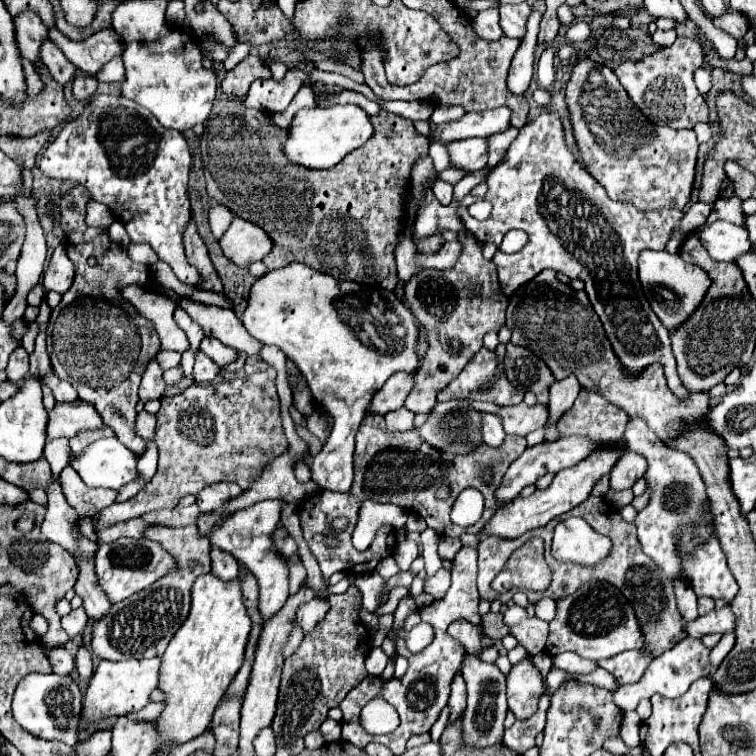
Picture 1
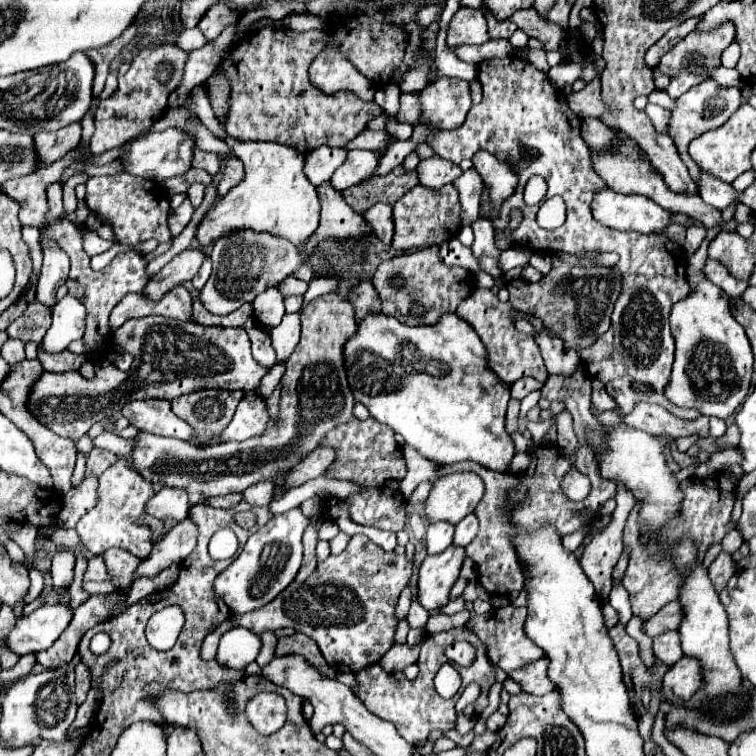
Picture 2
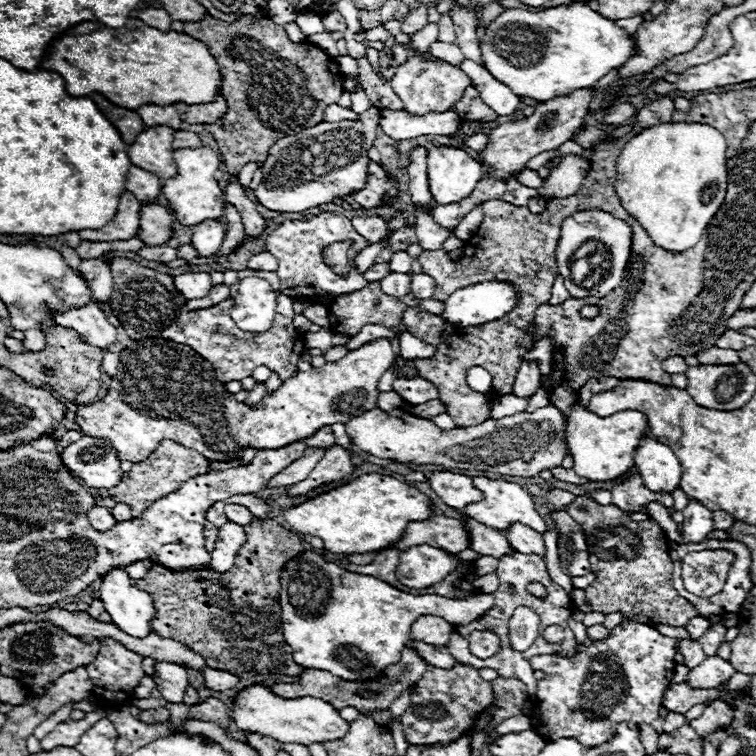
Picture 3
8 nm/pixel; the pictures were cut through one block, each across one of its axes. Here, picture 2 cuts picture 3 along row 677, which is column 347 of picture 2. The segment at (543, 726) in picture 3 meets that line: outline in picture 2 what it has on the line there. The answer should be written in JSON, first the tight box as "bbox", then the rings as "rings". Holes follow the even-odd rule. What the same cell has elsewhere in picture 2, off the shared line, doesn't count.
{"bbox":[234,534,412,672],"rings":[[[358,534],[350,538],[342,554],[330,554],[320,562],[310,580],[302,584],[292,582],[282,594],[278,594],[278,598],[274,598],[274,602],[262,606],[262,610],[234,616],[234,622],[256,634],[262,634],[264,630],[274,632],[280,628],[294,628],[318,644],[326,662],[334,666],[336,672],[358,672],[376,664],[394,644],[398,626],[396,602],[410,576],[412,564],[404,554],[388,554],[366,536]]]}

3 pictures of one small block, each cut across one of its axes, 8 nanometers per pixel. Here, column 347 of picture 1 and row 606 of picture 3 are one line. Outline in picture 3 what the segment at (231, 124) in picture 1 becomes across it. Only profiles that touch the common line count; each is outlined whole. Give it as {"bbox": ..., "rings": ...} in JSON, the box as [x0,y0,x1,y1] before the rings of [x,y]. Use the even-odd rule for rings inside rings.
{"bbox":[136,518,304,678],"rings":[[[252,518],[252,522],[244,526],[244,532],[246,532],[246,542],[242,544],[242,550],[238,550],[238,558],[228,572],[218,574],[210,568],[168,570],[162,564],[154,564],[144,578],[136,580],[136,586],[140,590],[150,592],[150,596],[154,598],[154,606],[158,610],[154,618],[154,632],[162,638],[184,642],[194,652],[198,652],[210,668],[230,670],[238,678],[250,678],[256,674],[300,676],[304,668],[292,660],[292,648],[286,644],[282,636],[278,596],[280,596],[280,572],[284,564],[296,554],[300,554],[304,546],[294,532],[286,530],[274,520]]]}

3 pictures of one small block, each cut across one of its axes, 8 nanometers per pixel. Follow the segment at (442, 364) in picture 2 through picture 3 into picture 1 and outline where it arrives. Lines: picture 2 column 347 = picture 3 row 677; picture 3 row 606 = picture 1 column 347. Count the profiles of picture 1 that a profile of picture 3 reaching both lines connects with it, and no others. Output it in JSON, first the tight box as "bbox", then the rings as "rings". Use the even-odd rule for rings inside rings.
{"bbox":[242,262,420,490],"rings":[[[292,262],[282,270],[268,272],[252,286],[248,308],[242,314],[242,324],[250,332],[250,336],[264,344],[274,344],[286,356],[290,356],[294,364],[300,368],[302,376],[306,378],[314,400],[324,410],[330,410],[330,414],[334,416],[334,430],[330,434],[330,440],[326,442],[326,446],[322,446],[322,450],[316,456],[310,458],[308,468],[312,472],[312,480],[320,490],[350,490],[354,436],[364,420],[372,396],[384,386],[384,382],[392,374],[412,374],[420,368],[420,360],[416,354],[420,326],[414,320],[414,314],[394,292],[358,282],[340,282],[328,274],[320,274],[304,264]]]}

